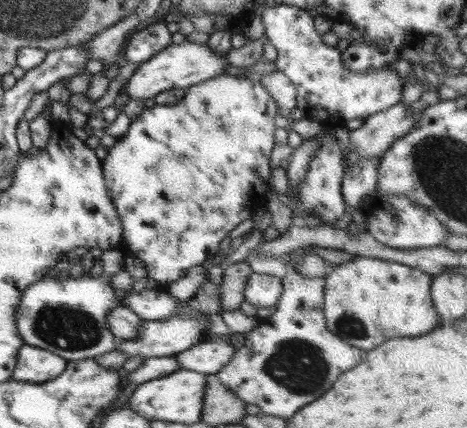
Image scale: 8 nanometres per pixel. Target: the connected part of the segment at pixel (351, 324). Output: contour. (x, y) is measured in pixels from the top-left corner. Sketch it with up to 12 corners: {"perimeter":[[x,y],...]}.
{"perimeter":[[372,257],[324,278],[326,328],[362,350],[440,323],[433,277]]}

